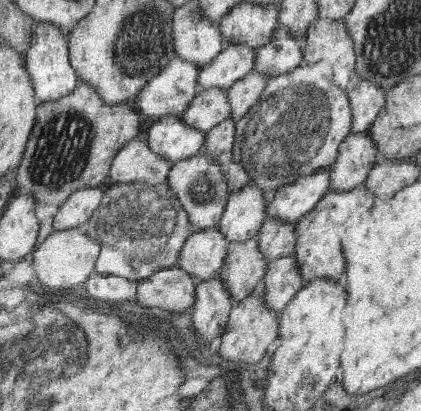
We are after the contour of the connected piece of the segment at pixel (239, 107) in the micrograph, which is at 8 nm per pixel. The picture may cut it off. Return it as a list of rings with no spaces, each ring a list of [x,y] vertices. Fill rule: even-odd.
[[[253,70],[247,77],[237,81],[228,89],[229,102],[233,106],[230,117],[239,122],[247,116],[253,106],[260,104],[263,91],[267,88],[271,78],[267,74],[261,74],[261,72]]]

